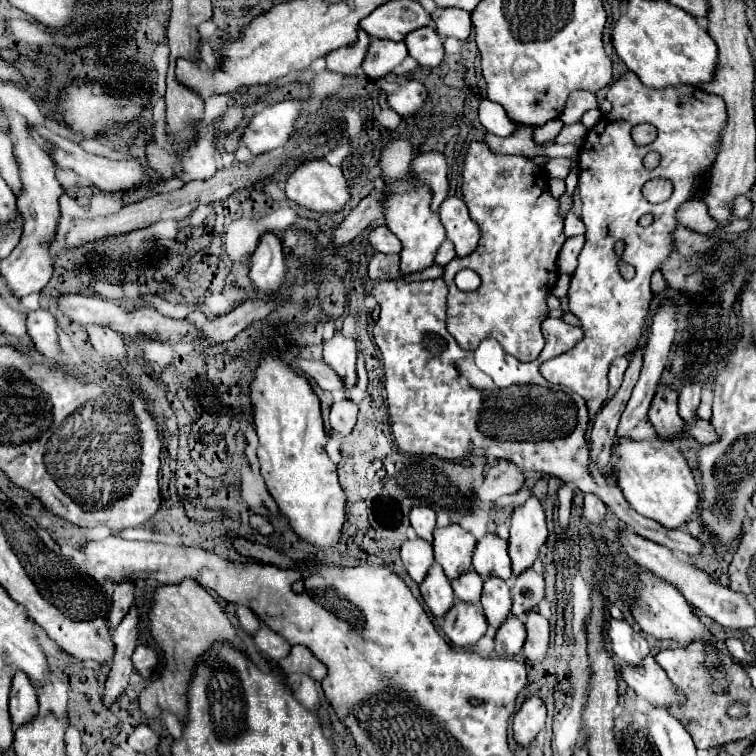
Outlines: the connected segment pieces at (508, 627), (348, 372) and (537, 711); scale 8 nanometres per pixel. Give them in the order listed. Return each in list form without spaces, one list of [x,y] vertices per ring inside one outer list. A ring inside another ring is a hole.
[[[510,616],[496,632],[496,654],[506,658],[518,656],[522,652],[524,640],[526,640],[526,628],[522,620],[518,620],[516,616]]]
[[[340,332],[324,344],[324,362],[342,378],[346,394],[356,386],[356,340],[342,336]]]
[[[530,696],[514,716],[514,740],[518,746],[530,746],[546,722],[546,706],[538,696]]]

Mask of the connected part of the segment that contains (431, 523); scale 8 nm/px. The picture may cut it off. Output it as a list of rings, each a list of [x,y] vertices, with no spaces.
[[[416,506],[410,512],[410,524],[416,530],[416,534],[428,542],[432,542],[432,532],[436,526],[436,514],[434,510],[426,508],[426,506]]]

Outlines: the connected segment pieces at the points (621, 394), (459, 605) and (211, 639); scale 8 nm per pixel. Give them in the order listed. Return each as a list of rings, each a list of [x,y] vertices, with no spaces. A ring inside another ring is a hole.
[[[638,348],[632,354],[632,360],[630,360],[630,366],[624,374],[624,382],[622,382],[620,390],[606,402],[606,406],[598,412],[598,416],[594,420],[592,438],[590,438],[590,442],[592,442],[590,460],[600,470],[610,466],[612,446],[614,446],[614,438],[616,438],[616,426],[618,426],[618,420],[620,420],[620,416],[626,408],[626,402],[632,394],[632,388],[638,382],[638,374],[640,374],[640,368],[642,368],[642,356],[644,356],[642,352],[644,352],[644,348]]]
[[[456,600],[452,610],[444,616],[442,630],[450,638],[454,646],[466,648],[474,646],[484,634],[486,634],[488,622],[484,618],[482,606],[478,604],[468,604]]]
[[[186,578],[180,584],[166,584],[156,588],[154,606],[150,608],[150,630],[152,638],[158,642],[166,656],[166,668],[160,672],[160,678],[156,678],[146,690],[140,692],[140,710],[148,718],[158,718],[160,712],[170,712],[180,722],[186,722],[190,680],[202,656],[218,642],[228,642],[232,648],[246,654],[244,642],[238,638],[222,606],[192,578]]]

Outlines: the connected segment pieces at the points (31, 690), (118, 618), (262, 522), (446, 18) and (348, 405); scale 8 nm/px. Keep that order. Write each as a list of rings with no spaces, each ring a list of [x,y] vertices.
[[[20,670],[16,672],[10,688],[10,720],[12,726],[18,728],[24,722],[30,722],[38,714],[38,700],[36,688],[28,682],[26,674]]]
[[[126,580],[112,594],[112,610],[108,616],[108,624],[112,630],[116,630],[116,626],[122,622],[122,618],[128,614],[132,602],[134,602],[134,582]]]
[[[250,516],[250,526],[254,528],[254,530],[258,530],[260,534],[272,534],[272,524],[268,522],[268,518],[264,518],[264,516]]]
[[[436,8],[432,12],[432,24],[440,36],[454,36],[466,40],[472,32],[470,12],[460,8]]]
[[[338,400],[332,404],[330,410],[330,426],[336,434],[348,436],[356,424],[356,414],[358,414],[358,404],[354,400]]]

